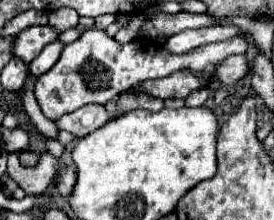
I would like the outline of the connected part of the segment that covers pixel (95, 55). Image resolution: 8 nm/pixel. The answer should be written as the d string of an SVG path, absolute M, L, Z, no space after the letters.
M91 28L81 34L77 41L65 45L59 61L41 75L35 83L35 97L47 119L57 119L65 113L71 113L89 103L107 103L115 99L119 93L127 91L127 87L139 85L147 79L159 79L171 75L181 69L189 69L201 75L211 77L211 71L219 61L229 55L245 53L249 47L245 37L231 37L221 43L209 43L199 49L193 49L183 55L167 55L163 49L151 49L143 41L135 39L131 43L117 43L104 30Z

